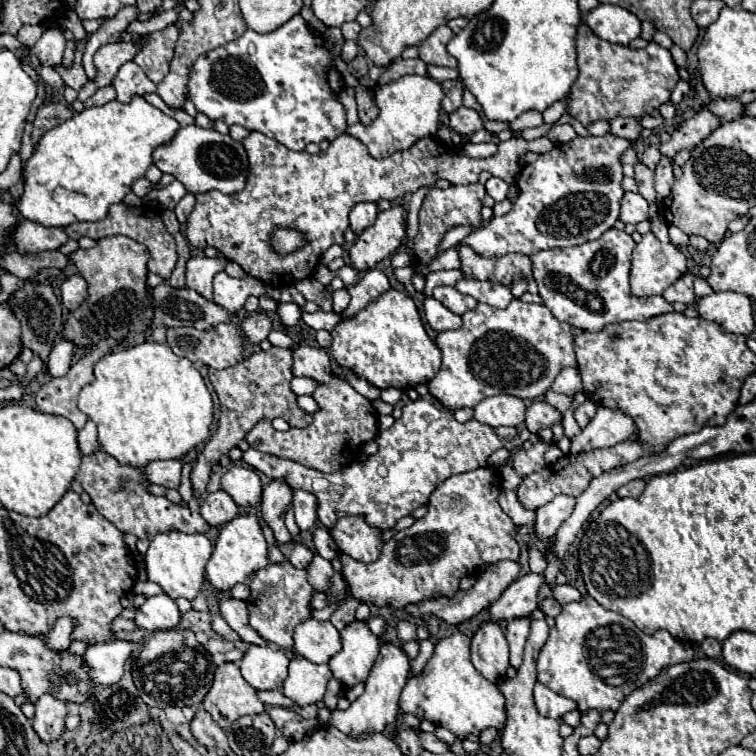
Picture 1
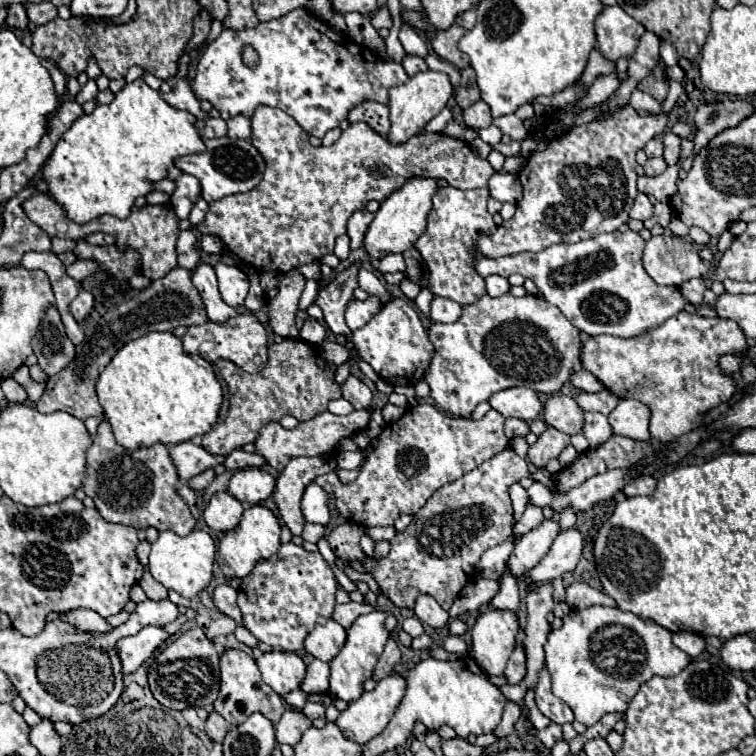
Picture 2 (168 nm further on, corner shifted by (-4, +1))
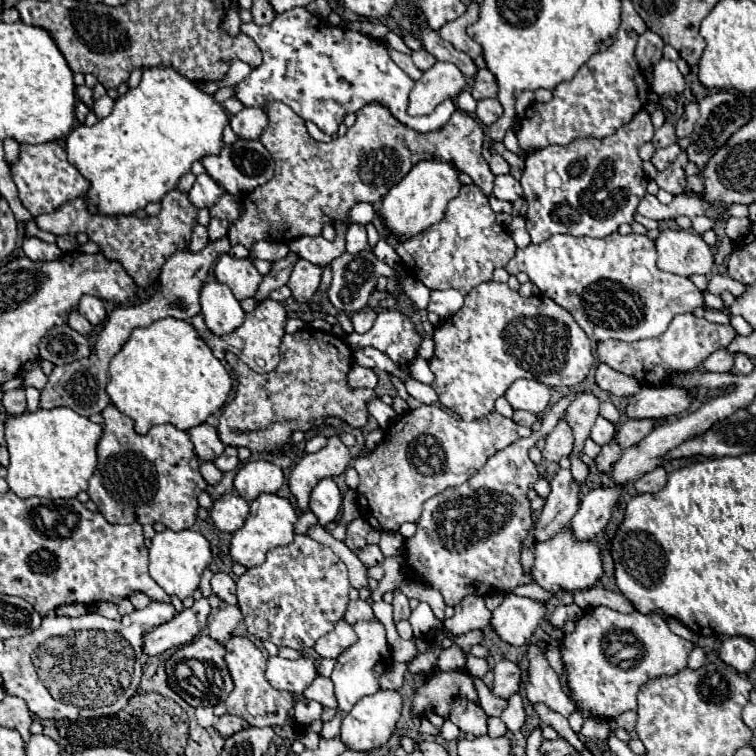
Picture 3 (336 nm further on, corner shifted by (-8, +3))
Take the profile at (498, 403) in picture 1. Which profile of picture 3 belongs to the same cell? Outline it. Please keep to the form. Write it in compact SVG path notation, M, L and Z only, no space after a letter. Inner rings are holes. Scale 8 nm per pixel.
M515 380L505 392L505 398L513 410L527 410L541 416L551 400L551 392L549 386L537 380Z

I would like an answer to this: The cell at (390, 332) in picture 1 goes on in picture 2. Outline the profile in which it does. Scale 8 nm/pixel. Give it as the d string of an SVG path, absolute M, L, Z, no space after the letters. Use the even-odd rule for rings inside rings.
M391 298L387 304L383 304L363 328L353 332L353 344L359 356L391 386L415 386L427 374L435 354L419 314L403 298Z

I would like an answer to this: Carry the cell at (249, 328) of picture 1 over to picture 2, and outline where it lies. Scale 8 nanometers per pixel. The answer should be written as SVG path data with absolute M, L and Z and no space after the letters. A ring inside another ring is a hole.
M291 270L283 274L279 282L279 294L269 300L267 304L267 316L269 326L275 334L283 338L299 338L299 330L295 326L295 314L297 314L297 302L305 288L305 276L299 270Z

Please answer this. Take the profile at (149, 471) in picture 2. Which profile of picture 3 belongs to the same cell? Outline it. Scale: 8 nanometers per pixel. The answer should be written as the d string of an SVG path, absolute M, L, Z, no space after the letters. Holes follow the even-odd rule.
M113 404L103 410L103 436L97 446L99 464L95 474L89 480L89 498L95 502L97 510L109 520L111 524L155 524L163 522L169 530L187 530L195 524L197 518L197 496L207 488L199 472L199 456L195 454L193 442L187 432L173 428L173 424L153 426L145 436L137 434L133 428L133 420L121 414Z

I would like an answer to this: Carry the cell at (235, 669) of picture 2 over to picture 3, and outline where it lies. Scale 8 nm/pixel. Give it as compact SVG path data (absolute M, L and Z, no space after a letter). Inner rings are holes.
M231 636L225 644L227 654L225 654L225 662L229 666L229 672L233 676L235 688L229 694L229 698L225 700L227 704L227 712L245 718L251 726L283 726L289 710L295 704L295 696L291 692L285 690L275 690L267 678L265 678L265 668L267 668L267 656L263 654L263 650L259 650L247 636Z

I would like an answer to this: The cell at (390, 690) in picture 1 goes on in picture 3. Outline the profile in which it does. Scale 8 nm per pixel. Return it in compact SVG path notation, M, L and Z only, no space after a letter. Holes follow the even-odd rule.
M379 690L373 696L363 696L351 712L345 714L343 724L341 724L341 740L349 750L355 752L371 752L377 750L381 746L387 744L387 740L391 738L391 734L395 732L397 720L401 716L401 694L399 692L391 692L391 690Z

